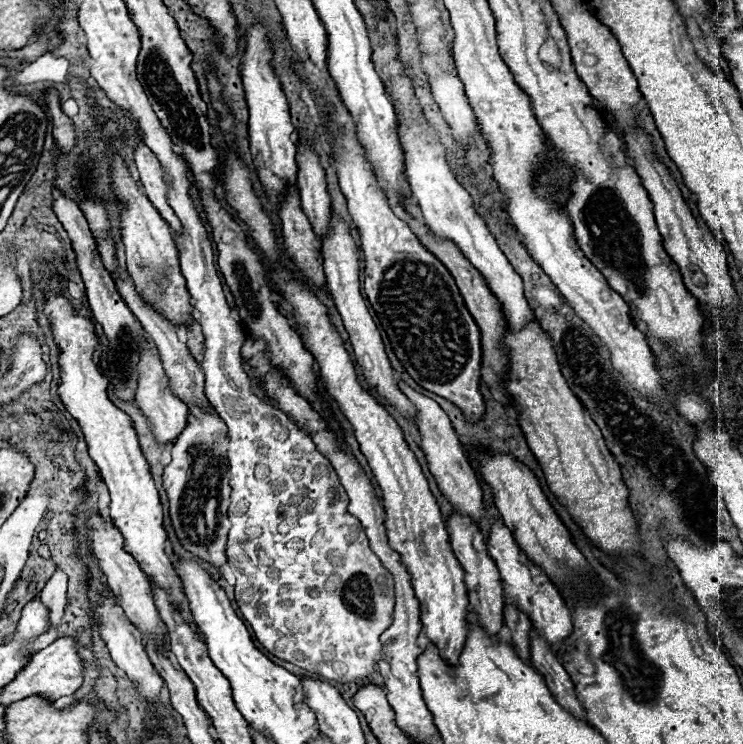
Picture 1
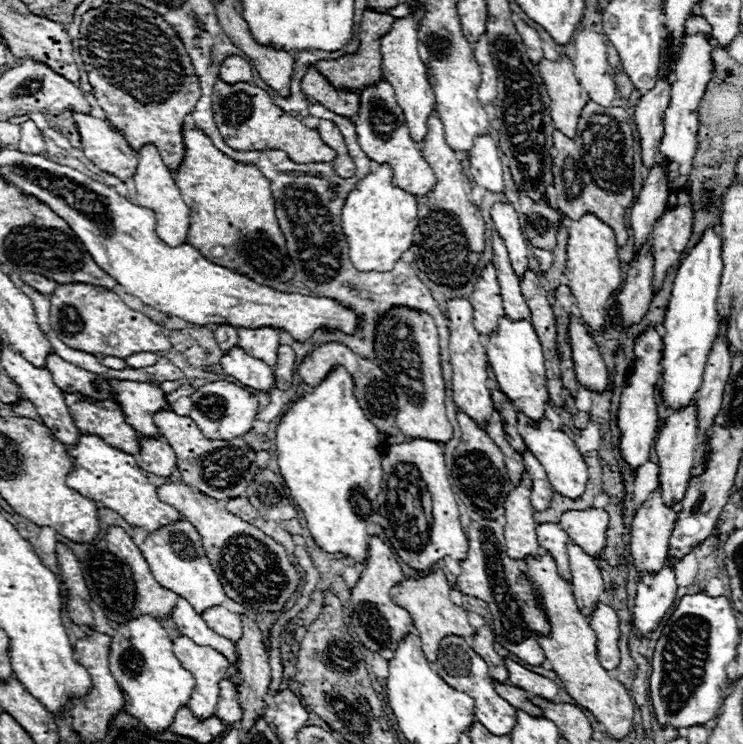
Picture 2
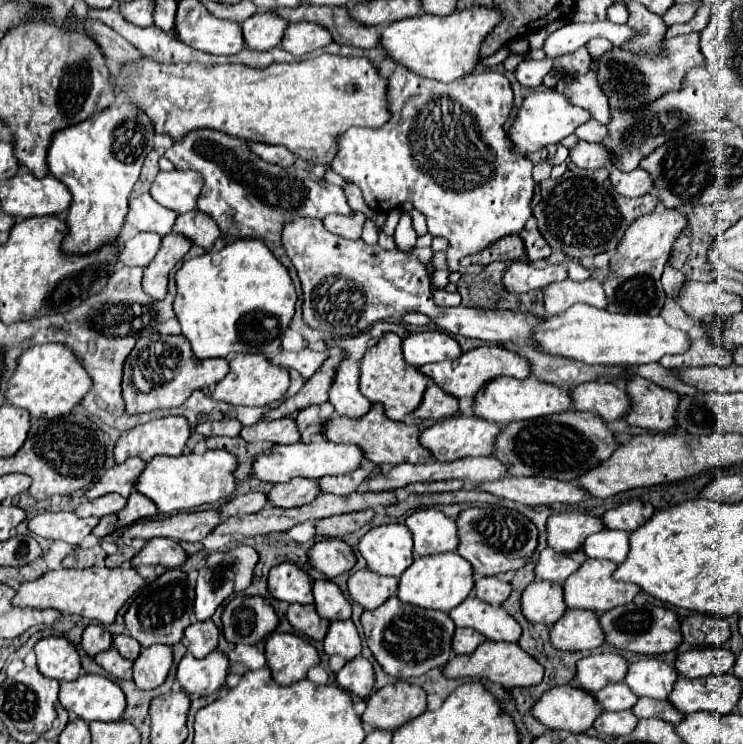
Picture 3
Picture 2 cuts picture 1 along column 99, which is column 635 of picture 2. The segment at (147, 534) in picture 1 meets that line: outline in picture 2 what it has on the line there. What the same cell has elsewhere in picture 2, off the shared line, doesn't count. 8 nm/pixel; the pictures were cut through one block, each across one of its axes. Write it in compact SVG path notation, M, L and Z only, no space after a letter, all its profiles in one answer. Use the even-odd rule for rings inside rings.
M648 326L634 342L634 368L622 388L620 410L618 410L618 428L620 428L620 452L622 458L638 468L648 460L650 446L658 432L658 402L656 402L656 386L662 378L662 336L654 326Z

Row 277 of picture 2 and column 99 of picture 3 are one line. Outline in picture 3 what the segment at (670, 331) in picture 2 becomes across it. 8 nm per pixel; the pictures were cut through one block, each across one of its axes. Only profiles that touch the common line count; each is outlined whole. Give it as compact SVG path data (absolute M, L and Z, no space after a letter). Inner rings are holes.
M82 674L78 680L60 684L60 704L74 716L92 722L114 722L126 708L124 692L110 678Z

